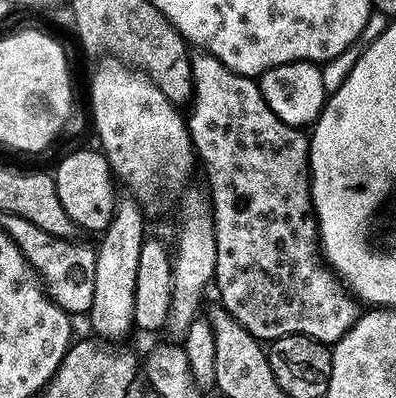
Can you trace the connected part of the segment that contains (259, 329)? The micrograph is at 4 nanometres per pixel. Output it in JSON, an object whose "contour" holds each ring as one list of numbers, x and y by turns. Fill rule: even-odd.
{"contour":[[203,50,197,51,190,61,194,87,190,97,192,113,187,113,186,123,189,133,208,132,208,140,195,141,194,152,208,175,207,191,216,192,210,203,216,235,214,292,216,288,220,295,218,303,261,342,298,334,329,346,337,344,352,328,354,302,318,251,308,171,309,137,305,133,303,136,297,125,282,122,270,110,253,77,230,70],[224,120,241,120,244,124,233,132,224,132]]}

